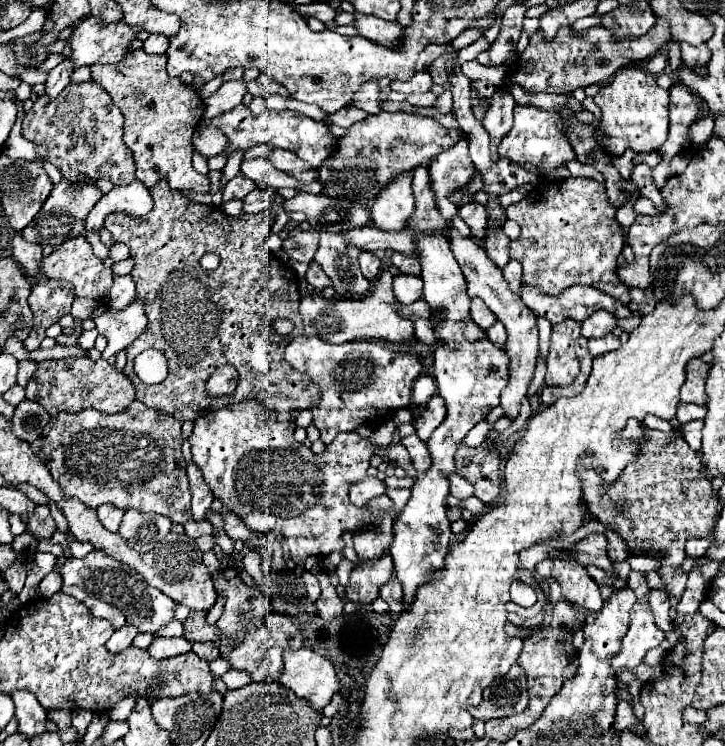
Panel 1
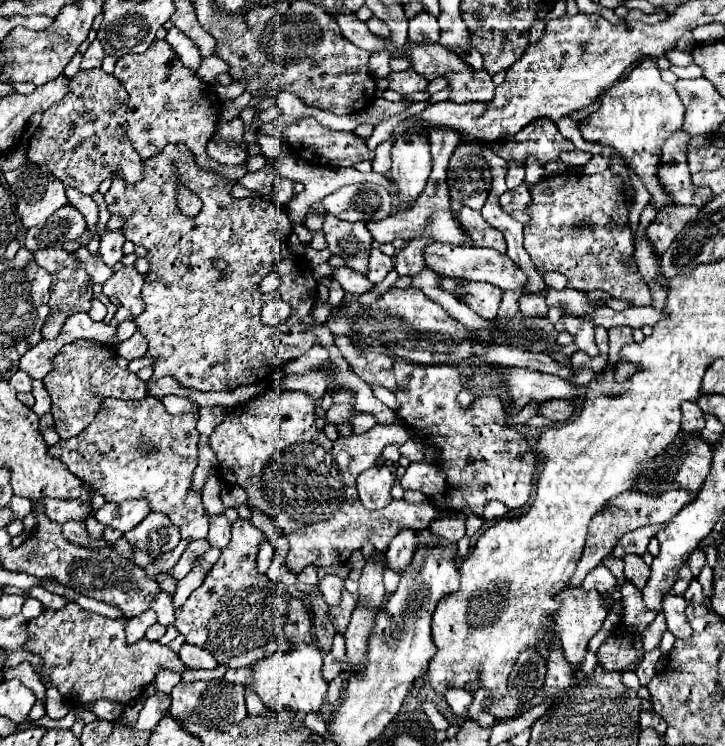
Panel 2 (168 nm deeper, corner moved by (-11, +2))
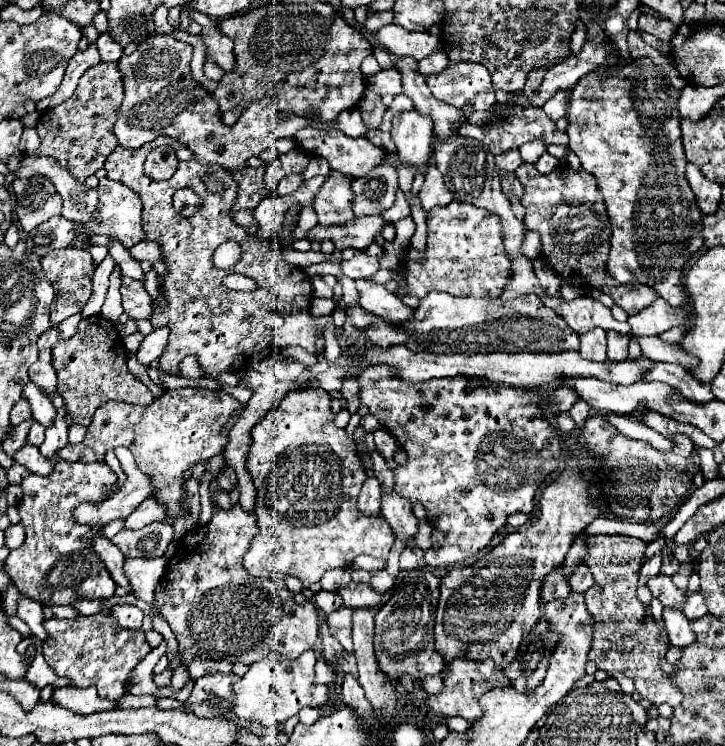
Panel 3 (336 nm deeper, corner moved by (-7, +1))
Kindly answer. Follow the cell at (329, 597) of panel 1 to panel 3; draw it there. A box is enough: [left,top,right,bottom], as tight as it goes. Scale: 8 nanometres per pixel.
[328,608,354,652]

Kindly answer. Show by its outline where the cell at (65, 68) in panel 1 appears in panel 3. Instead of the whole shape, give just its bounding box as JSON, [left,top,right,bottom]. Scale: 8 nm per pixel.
[96,34,124,62]

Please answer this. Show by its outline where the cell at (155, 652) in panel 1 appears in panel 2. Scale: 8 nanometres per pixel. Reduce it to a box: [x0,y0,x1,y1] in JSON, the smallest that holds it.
[178,643,218,669]

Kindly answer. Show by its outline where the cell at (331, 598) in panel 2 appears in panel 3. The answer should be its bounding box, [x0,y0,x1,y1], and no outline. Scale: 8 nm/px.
[338,582,384,608]

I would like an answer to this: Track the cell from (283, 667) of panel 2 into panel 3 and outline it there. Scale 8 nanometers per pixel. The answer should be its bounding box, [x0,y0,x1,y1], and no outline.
[232,652,330,730]

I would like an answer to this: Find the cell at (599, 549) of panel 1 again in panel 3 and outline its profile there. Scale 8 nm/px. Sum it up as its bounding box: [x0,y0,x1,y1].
[648,576,686,610]

